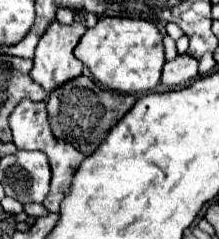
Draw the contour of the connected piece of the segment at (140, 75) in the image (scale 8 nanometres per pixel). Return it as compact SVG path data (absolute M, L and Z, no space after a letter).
M100 18L94 28L84 32L74 54L102 86L124 94L154 90L160 84L166 62L160 30L148 20L134 18Z

